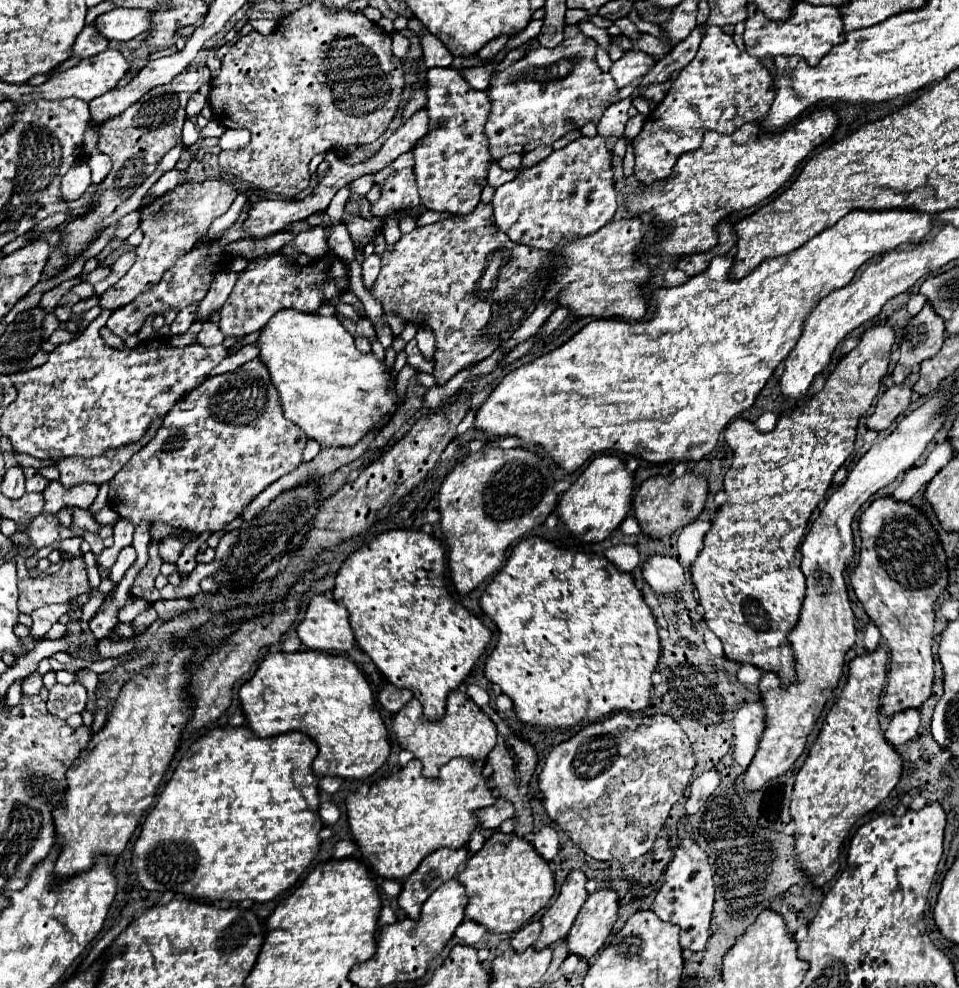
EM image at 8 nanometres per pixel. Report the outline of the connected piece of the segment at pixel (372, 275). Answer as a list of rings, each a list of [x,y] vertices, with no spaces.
[[[373,252],[367,256],[367,260],[363,262],[363,284],[365,288],[369,290],[373,286],[373,280],[377,278],[377,272],[379,272],[379,256]]]

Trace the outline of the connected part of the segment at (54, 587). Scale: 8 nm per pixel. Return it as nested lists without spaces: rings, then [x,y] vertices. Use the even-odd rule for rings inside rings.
[[[63,554],[59,572],[43,578],[31,578],[25,564],[17,560],[19,576],[19,612],[31,614],[49,604],[65,603],[78,595],[91,592],[85,576],[85,562],[73,554]]]

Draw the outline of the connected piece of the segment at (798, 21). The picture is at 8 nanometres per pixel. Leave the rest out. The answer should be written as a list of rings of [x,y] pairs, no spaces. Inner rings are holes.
[[[797,2],[791,8],[791,14],[783,22],[769,20],[761,14],[755,4],[747,6],[747,20],[745,20],[745,50],[753,58],[771,58],[771,56],[803,56],[809,64],[817,64],[831,48],[831,44],[839,44],[845,40],[845,32],[841,28],[841,16],[837,16],[835,6],[813,6],[805,2]]]

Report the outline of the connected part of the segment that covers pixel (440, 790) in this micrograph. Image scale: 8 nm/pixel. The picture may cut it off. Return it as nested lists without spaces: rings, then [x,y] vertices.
[[[453,758],[451,762],[445,764],[445,768],[441,768],[437,780],[425,780],[421,776],[421,762],[411,760],[405,768],[401,768],[401,772],[373,784],[365,796],[357,792],[349,794],[345,800],[345,808],[347,808],[349,832],[359,848],[361,860],[373,868],[373,874],[377,878],[403,880],[417,868],[417,862],[421,862],[433,850],[465,846],[469,834],[477,828],[477,820],[471,814],[493,802],[495,796],[487,786],[487,780],[481,776],[481,768],[477,768],[471,760]]]

